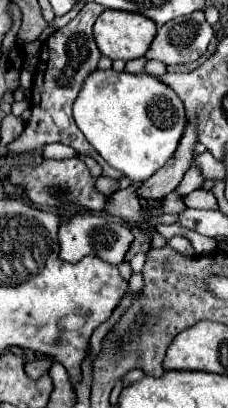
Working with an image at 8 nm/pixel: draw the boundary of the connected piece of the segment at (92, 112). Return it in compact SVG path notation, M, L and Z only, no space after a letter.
M94 69L80 93L78 99L72 105L74 111L74 121L78 125L78 129L84 133L86 141L102 155L102 159L112 165L114 169L122 171L130 181L146 181L150 179L150 175L154 175L154 171L158 171L158 167L166 165L166 161L174 155L174 149L178 147L184 127L186 127L186 113L184 113L184 105L178 99L176 91L172 87L168 87L166 83L162 83L158 77L148 75L148 73L116 73L114 69Z

